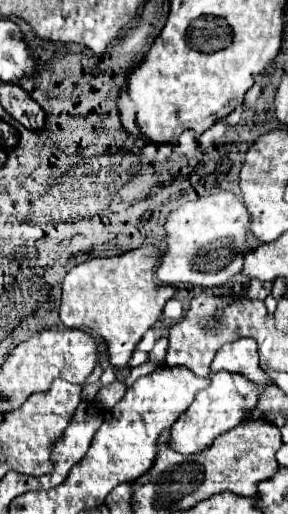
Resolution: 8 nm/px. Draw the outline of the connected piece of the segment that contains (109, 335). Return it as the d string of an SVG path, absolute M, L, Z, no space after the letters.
M143 245L121 257L89 259L73 267L63 279L63 295L59 303L59 319L65 327L91 329L107 343L109 363L113 369L121 369L131 359L133 349L141 341L143 333L159 319L163 305L175 295L175 287L158 281L155 265L159 263L159 251L153 245Z

